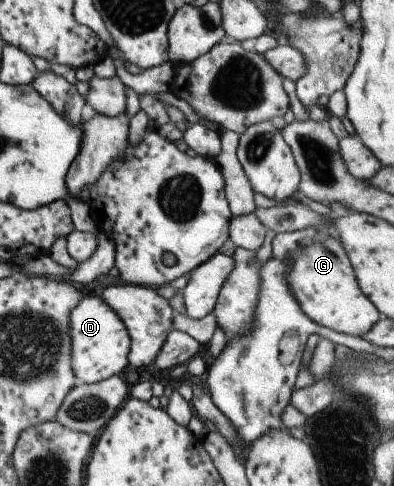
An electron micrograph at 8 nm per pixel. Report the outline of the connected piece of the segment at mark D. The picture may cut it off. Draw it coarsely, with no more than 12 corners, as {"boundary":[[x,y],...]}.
{"boundary":[[101,297],[68,322],[72,371],[95,384],[127,366],[130,336]]}

